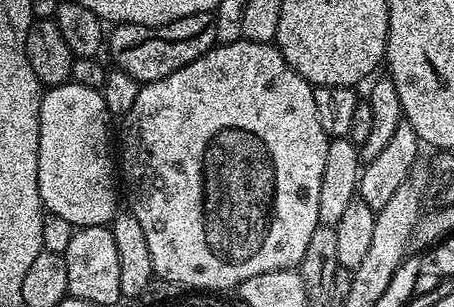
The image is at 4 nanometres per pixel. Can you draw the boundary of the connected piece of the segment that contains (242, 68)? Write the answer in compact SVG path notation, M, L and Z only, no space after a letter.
M240 38L235 43L222 43L215 45L207 53L203 53L195 61L191 61L187 65L183 65L183 69L175 69L175 73L171 73L167 77L163 77L159 81L151 81L150 83L138 86L137 96L135 97L135 105L131 105L128 115L124 116L125 136L121 139L121 155L119 151L119 171L125 174L125 183L123 179L123 187L129 190L129 203L133 215L139 221L139 225L143 225L143 233L147 237L147 249L151 249L151 265L153 266L154 276L164 277L172 283L181 284L182 288L189 287L206 287L209 291L225 291L228 287L236 288L238 284L244 282L245 279L255 277L256 274L267 273L268 271L288 271L296 268L301 262L306 250L307 243L311 239L311 235L318 227L321 217L321 206L319 205L319 181L323 181L323 161L327 157L327 145L330 136L326 135L323 125L319 125L319 112L315 109L315 97L313 96L313 84L307 82L289 62L281 55L281 51L273 43L252 43L250 39Z

